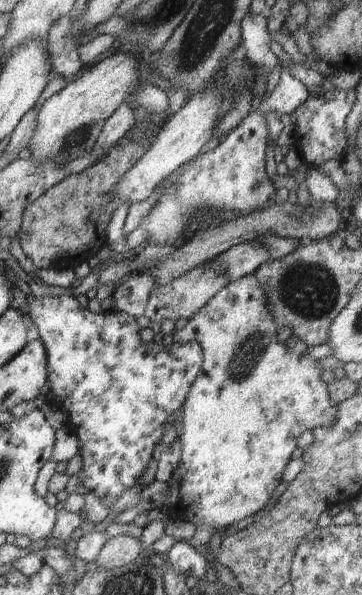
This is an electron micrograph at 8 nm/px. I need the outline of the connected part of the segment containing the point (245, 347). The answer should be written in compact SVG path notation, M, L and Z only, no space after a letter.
M253 274L240 277L236 281L229 281L224 289L220 289L218 293L200 311L194 313L192 319L188 320L187 325L179 331L174 332L172 337L173 343L188 343L188 341L197 341L201 345L203 362L200 373L196 376L188 397L184 401L182 407L183 429L182 435L179 436L182 444L182 457L176 469L173 470L168 481L168 495L164 499L163 507L166 507L168 518L175 518L182 521L190 521L196 527L230 527L241 526L246 523L248 518L256 515L262 508L268 506L272 499L274 489L278 487L284 475L284 469L291 460L290 457L297 448L298 437L307 431L314 431L318 427L332 427L334 419L336 419L336 405L328 395L326 383L322 381L322 366L320 361L314 361L308 355L308 346L299 344L296 349L292 349L286 343L279 341L277 333L278 325L272 319L272 315L268 313L268 303L266 302L266 295L264 289L260 289L260 281L256 281Z

